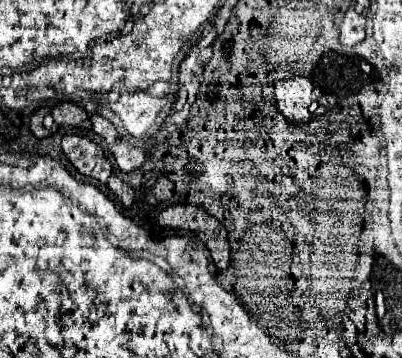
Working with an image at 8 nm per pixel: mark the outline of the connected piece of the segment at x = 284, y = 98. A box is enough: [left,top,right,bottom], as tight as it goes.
[273,75,335,123]

